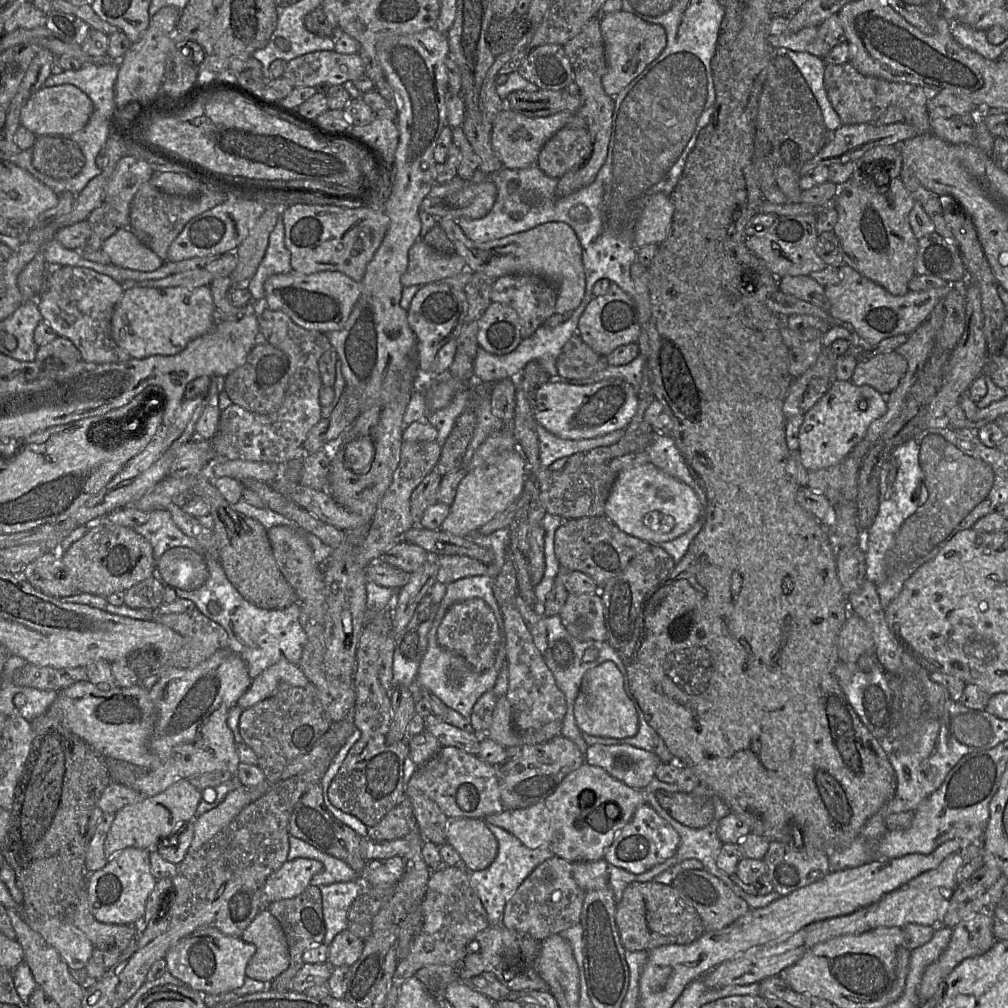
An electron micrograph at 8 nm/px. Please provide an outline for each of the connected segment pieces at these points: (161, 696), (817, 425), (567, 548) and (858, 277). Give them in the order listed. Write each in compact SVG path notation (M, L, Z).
M230 649L216 651L211 657L194 667L168 668L164 670L158 681L148 687L150 698L155 706L157 718L153 732L149 738L149 749L159 758L160 764L155 769L136 778L126 785L143 796L155 796L180 779L188 779L193 775L213 771L228 771L236 776L240 757L234 734L227 724L229 710L237 704L239 698L252 683L245 661Z
M837 380L830 390L803 415L799 431L799 456L808 471L841 463L864 438L868 427L887 412L887 398L870 386Z
M601 515L564 520L555 532L554 551L561 567L582 571L590 575L598 587L603 587L649 545L647 541L621 531L607 516Z
M846 264L838 269L840 282L833 286L824 287L825 295L830 303L829 315L835 322L850 327L863 342L870 345L877 345L889 337L901 334L910 335L927 321L936 304L954 286L965 284L963 282L925 291L908 291L905 295L895 296Z

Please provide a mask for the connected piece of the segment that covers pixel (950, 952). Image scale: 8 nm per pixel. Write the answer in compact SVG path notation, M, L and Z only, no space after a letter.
M983 911L965 919L952 928L952 936L948 946L939 958L930 964L923 972L918 986L918 996L921 1003L930 999L943 984L953 969L964 959L986 953L996 942L993 934L993 919L990 911Z

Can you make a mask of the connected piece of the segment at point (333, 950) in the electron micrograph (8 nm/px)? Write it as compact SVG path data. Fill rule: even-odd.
M345 929L329 945L327 962L332 967L350 967L358 960L363 949L364 941Z

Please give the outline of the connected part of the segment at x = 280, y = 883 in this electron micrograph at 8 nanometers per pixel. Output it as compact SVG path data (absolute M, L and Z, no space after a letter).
M315 859L287 860L265 881L262 888L263 906L268 907L275 901L300 895L310 886L312 877L322 869L323 864Z

